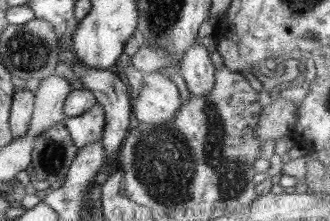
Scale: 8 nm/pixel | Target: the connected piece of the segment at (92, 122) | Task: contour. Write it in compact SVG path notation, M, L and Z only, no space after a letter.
M96 103L90 111L76 115L75 117L66 117L64 125L72 135L72 140L77 147L84 147L92 141L102 138L105 125L105 112L102 105Z

